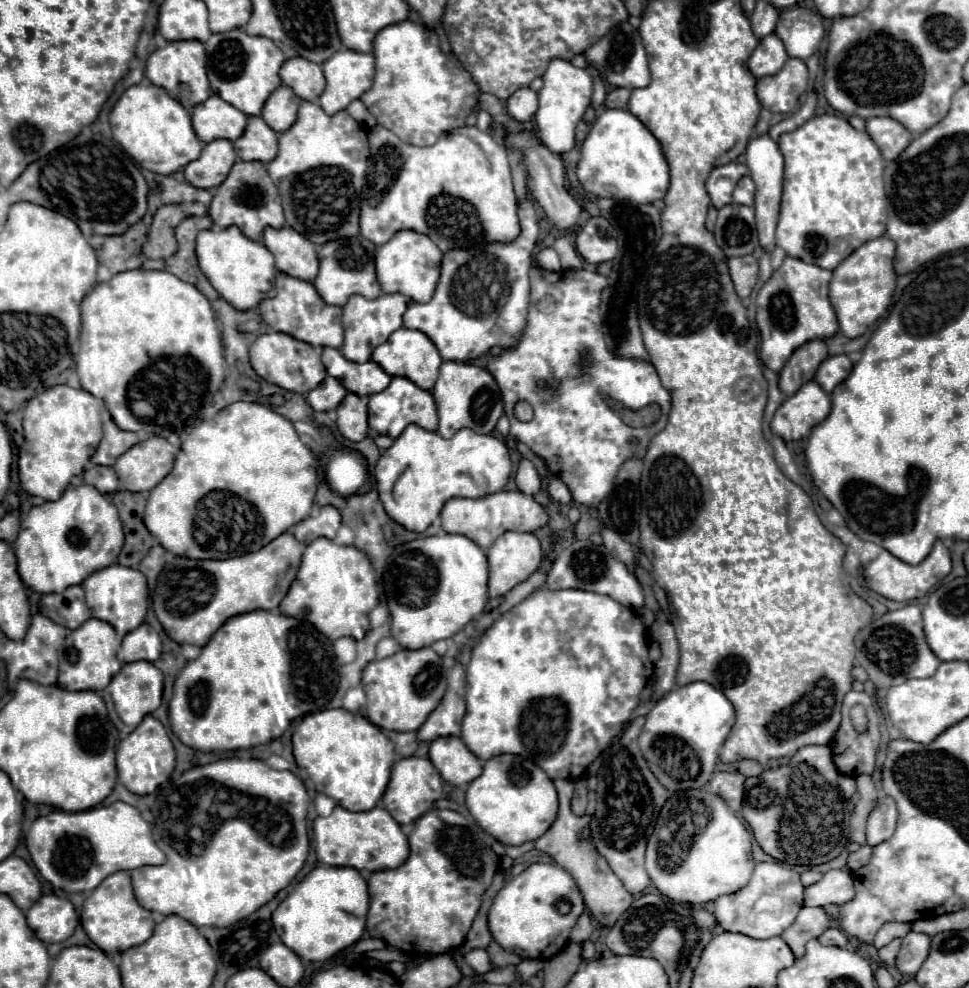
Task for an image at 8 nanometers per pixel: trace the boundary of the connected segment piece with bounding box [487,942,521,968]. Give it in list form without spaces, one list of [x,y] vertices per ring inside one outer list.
[[[491,942],[491,944],[487,946],[487,954],[489,954],[489,958],[491,958],[493,968],[505,968],[505,966],[509,966],[509,964],[519,964],[519,962],[521,962],[519,956],[505,952],[497,942]]]

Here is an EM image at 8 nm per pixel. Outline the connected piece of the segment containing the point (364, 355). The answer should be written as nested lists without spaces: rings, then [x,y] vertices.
[[[381,294],[375,300],[365,300],[363,296],[351,296],[347,306],[343,306],[343,328],[345,344],[341,348],[343,356],[351,362],[367,362],[375,346],[387,342],[387,338],[401,328],[403,314],[407,310],[409,298],[403,294]]]

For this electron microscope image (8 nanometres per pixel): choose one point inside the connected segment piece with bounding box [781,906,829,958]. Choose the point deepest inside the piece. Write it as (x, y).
(811, 922)

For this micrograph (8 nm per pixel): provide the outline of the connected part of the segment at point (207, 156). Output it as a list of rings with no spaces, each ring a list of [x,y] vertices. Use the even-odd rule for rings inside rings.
[[[227,140],[205,144],[201,156],[185,166],[185,180],[195,188],[217,188],[227,178],[235,158],[233,144]]]

